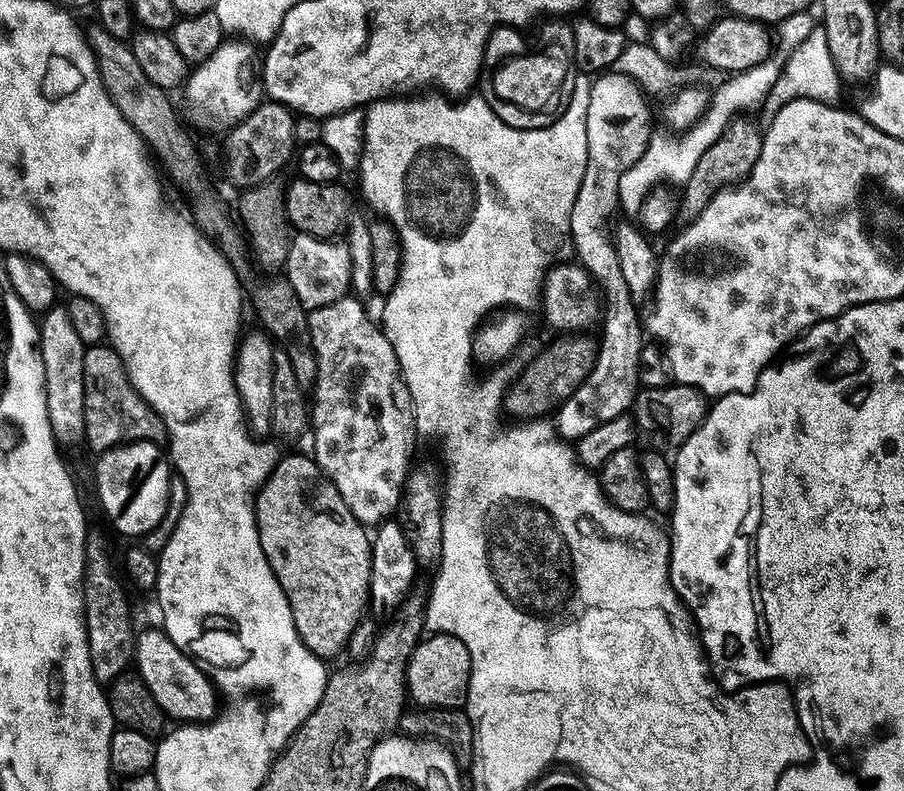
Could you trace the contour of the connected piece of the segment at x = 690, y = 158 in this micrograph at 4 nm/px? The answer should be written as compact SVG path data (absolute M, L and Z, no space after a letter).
M762 63L750 70L735 73L726 84L714 90L709 97L709 103L706 111L696 121L695 124L685 129L676 136L657 135L651 139L647 150L640 157L637 164L628 168L620 176L619 188L619 209L624 213L637 217L640 213L644 200L651 194L653 188L661 187L663 184L672 186L682 186L692 175L696 163L702 157L702 154L720 139L731 122L741 114L748 114L750 110L757 111L765 102L765 98L770 92L774 82L777 80L779 67L777 65Z

